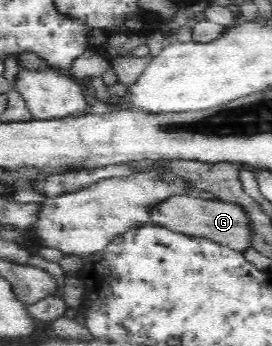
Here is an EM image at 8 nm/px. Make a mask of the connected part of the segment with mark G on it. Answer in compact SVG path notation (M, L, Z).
M199 194L174 196L164 200L153 210L152 224L165 225L186 236L200 237L241 252L252 248L255 236L254 229L251 228L251 216L239 204Z

